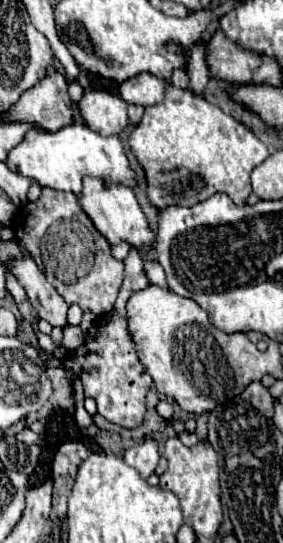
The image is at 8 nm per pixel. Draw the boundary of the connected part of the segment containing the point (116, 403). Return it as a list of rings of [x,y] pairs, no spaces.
[[[130,249],[128,257],[124,259],[124,283],[120,287],[114,313],[116,315],[106,315],[100,319],[98,325],[98,335],[94,341],[84,343],[84,353],[88,359],[82,359],[82,347],[74,351],[74,359],[64,361],[64,367],[74,369],[74,373],[82,379],[84,383],[84,395],[92,397],[98,405],[98,413],[108,419],[110,423],[122,425],[126,429],[134,429],[142,423],[142,415],[146,411],[144,397],[152,387],[152,377],[146,373],[146,367],[142,365],[138,351],[134,347],[134,337],[128,329],[128,313],[126,313],[126,303],[132,297],[132,293],[144,289],[150,285],[146,271],[144,271],[144,261],[136,249]]]

